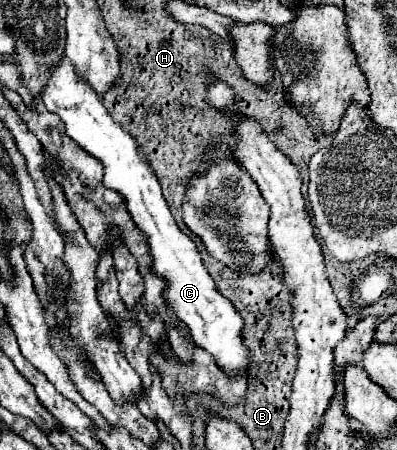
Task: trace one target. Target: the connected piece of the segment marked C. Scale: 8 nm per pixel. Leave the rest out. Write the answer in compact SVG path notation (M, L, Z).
M65 57L55 65L51 79L43 87L41 99L49 111L61 117L67 135L79 147L83 147L87 153L91 153L103 163L105 167L103 185L115 189L125 197L127 209L135 225L149 239L153 255L153 271L167 279L167 289L163 295L169 307L177 313L177 317L183 323L187 323L191 335L195 337L195 343L215 357L217 365L223 369L223 373L227 373L229 381L237 381L243 377L247 385L251 385L253 383L253 377L249 375L251 351L243 341L245 321L237 313L235 305L231 305L231 301L215 289L215 279L211 279L211 275L207 273L195 241L189 235L185 235L175 223L169 205L161 193L157 177L137 155L135 139L125 129L115 125L101 97L83 79L79 79L75 67Z

